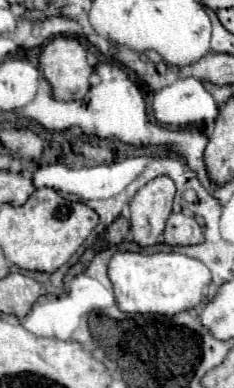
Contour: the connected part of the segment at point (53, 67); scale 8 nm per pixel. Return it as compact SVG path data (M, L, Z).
M56 36L54 40L50 40L46 44L46 48L40 54L38 66L44 74L44 78L48 80L48 84L52 86L52 96L56 100L82 100L86 96L86 92L90 90L90 74L92 68L86 62L86 48L80 44L78 38L70 38L70 36Z

